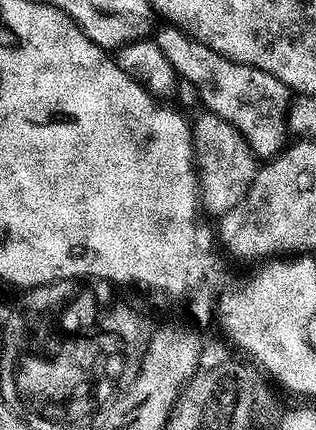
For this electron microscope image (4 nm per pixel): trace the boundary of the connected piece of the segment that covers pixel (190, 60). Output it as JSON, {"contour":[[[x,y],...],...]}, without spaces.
{"contour":[[[163,27],[155,29],[156,45],[162,50],[162,54],[166,54],[179,79],[194,82],[200,95],[200,104],[207,111],[218,114],[218,118],[226,118],[230,126],[238,129],[257,158],[271,158],[283,152],[290,136],[287,128],[289,88],[278,82],[274,74],[266,74],[254,66],[226,59],[181,28]]]}

